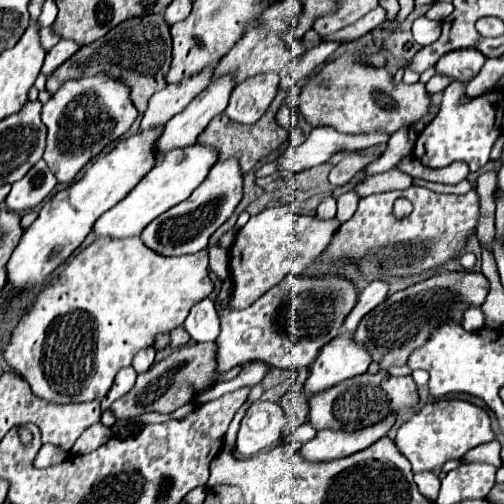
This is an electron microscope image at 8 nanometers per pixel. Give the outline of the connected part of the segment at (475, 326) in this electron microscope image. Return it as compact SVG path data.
M468 307L464 313L462 313L462 327L466 331L478 331L484 327L484 313L480 307Z

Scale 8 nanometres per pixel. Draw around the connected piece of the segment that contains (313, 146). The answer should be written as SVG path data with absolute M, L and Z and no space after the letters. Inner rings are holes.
M318 127L318 129L310 131L310 135L306 137L306 141L302 145L286 149L286 153L280 155L278 167L282 171L296 175L296 173L312 169L320 163L326 163L334 153L366 149L366 147L372 147L382 141L388 141L386 133L344 135L332 127Z

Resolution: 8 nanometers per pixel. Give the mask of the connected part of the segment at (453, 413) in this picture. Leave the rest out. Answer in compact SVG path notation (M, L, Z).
M442 399L424 405L412 419L400 425L396 433L396 447L410 461L412 471L434 471L442 467L448 459L458 459L470 449L494 441L494 431L490 427L490 417L484 409L468 403L464 399Z

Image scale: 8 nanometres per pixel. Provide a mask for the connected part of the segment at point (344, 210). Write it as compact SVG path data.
M348 191L348 193L340 195L338 197L338 215L336 215L336 219L340 223L344 223L356 211L356 205L358 205L358 197L354 193Z

